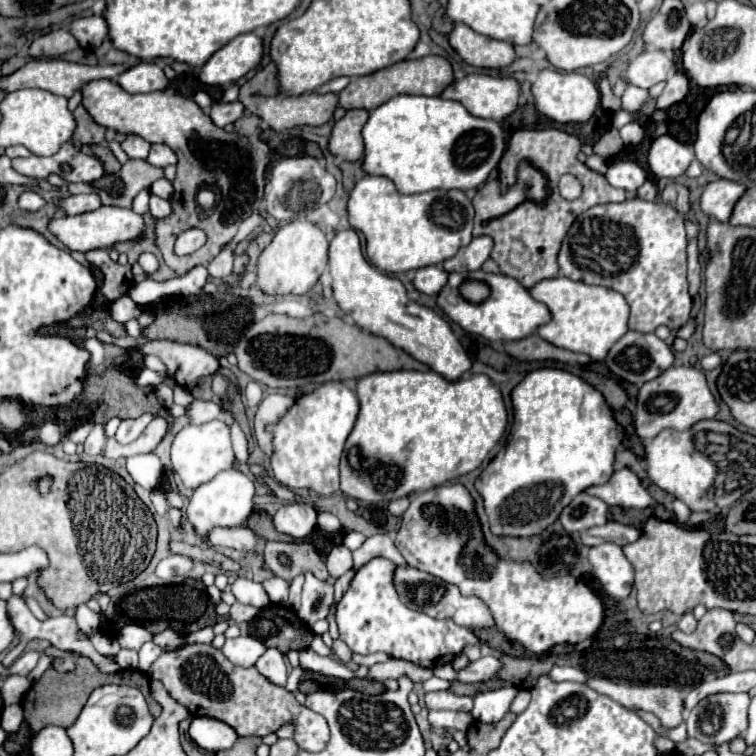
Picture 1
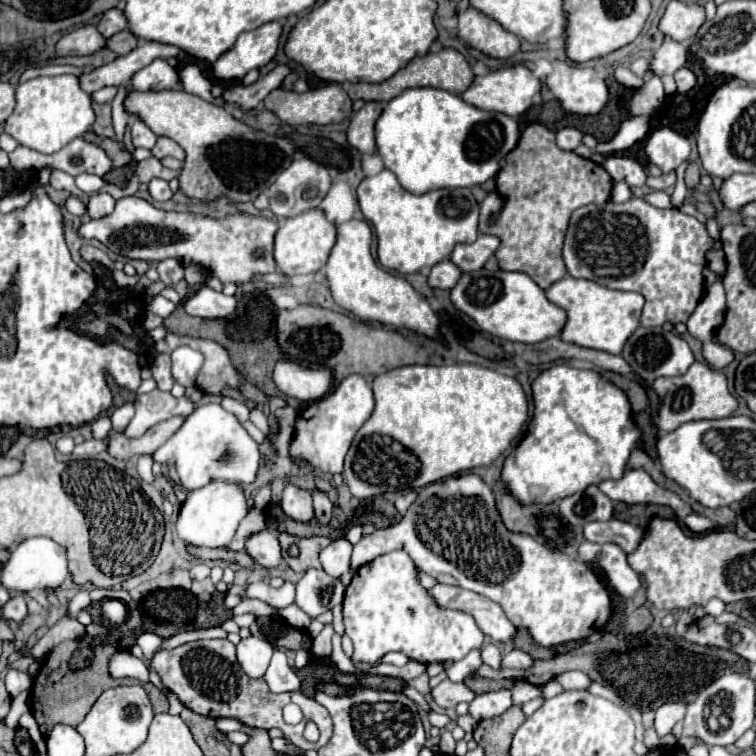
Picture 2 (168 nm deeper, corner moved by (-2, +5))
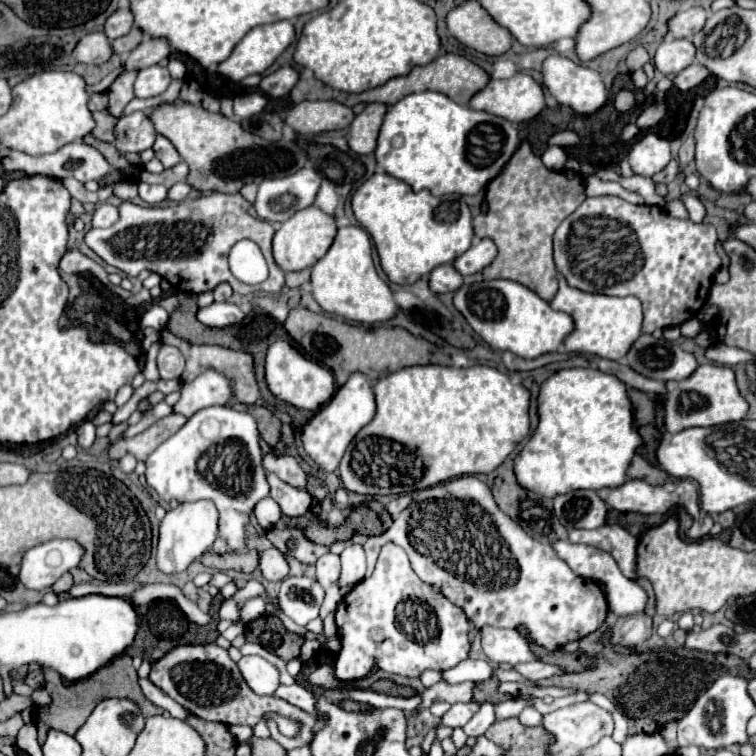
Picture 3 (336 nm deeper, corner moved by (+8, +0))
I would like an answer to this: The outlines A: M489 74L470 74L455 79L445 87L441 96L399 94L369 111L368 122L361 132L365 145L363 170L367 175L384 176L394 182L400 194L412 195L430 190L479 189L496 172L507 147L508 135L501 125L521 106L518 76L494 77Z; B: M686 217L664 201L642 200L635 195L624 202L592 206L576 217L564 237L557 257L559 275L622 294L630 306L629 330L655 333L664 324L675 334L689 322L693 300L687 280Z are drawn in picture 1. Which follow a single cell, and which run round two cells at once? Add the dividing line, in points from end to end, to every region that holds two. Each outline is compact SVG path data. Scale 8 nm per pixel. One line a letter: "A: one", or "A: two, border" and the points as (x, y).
A: two, border (440, 96), (459, 101), (477, 117), (491, 118), (501, 122)
B: one

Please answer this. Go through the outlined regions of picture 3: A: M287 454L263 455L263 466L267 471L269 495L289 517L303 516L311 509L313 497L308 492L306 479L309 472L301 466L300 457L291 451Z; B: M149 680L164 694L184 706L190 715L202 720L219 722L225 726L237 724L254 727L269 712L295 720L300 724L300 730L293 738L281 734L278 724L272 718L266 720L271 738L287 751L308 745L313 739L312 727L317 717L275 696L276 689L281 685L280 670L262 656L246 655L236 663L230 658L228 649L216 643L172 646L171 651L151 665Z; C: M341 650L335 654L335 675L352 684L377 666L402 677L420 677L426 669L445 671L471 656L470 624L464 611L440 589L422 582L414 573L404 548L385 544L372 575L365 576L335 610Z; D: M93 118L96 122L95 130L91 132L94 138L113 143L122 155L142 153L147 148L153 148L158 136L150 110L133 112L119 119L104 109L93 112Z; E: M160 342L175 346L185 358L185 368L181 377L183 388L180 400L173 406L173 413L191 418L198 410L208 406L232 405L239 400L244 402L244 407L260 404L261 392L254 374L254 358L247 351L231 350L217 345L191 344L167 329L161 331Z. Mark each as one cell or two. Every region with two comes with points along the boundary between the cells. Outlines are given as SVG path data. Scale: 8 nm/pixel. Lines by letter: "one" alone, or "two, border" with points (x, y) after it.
A: two, border (267, 473), (275, 473), (291, 485), (305, 489)
B: two, border (237, 663), (243, 680), (251, 689), (261, 695), (274, 695)
C: one
D: two, border (118, 118), (114, 126), (114, 142)
E: two, border (183, 383), (189, 382), (206, 368), (219, 370), (230, 380), (234, 401)

